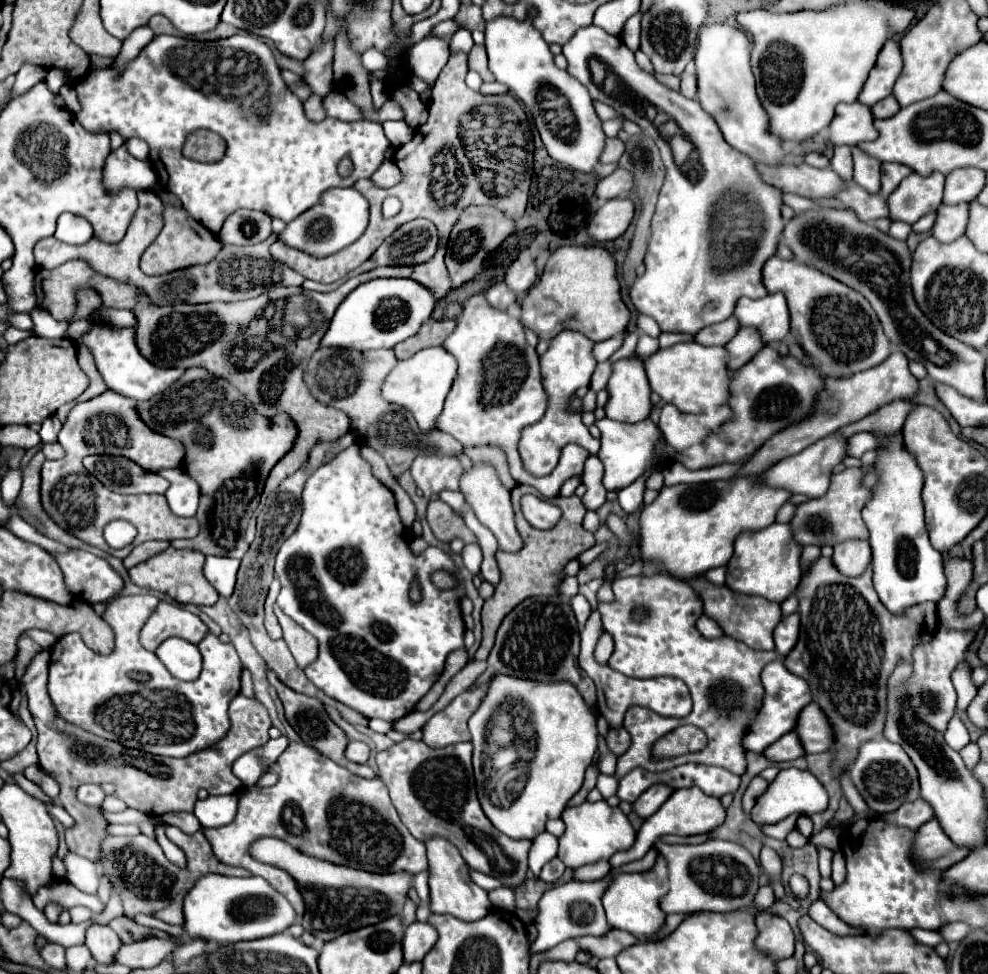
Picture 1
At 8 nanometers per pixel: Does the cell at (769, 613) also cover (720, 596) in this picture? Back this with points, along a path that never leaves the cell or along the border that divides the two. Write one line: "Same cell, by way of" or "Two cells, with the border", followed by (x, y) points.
Same cell, by way of (744, 609)

